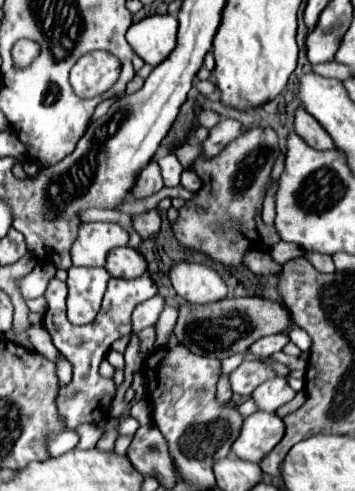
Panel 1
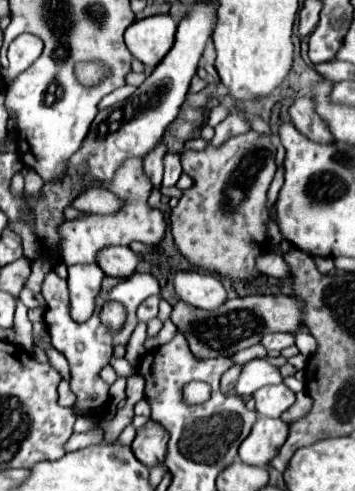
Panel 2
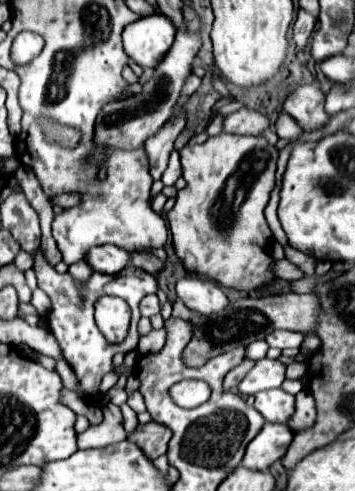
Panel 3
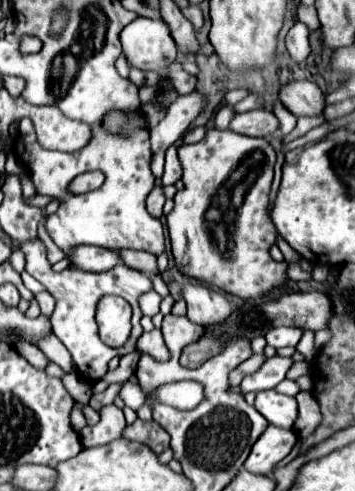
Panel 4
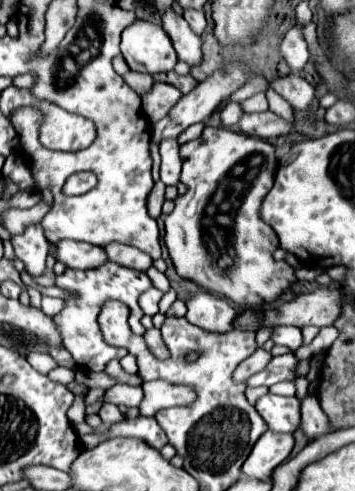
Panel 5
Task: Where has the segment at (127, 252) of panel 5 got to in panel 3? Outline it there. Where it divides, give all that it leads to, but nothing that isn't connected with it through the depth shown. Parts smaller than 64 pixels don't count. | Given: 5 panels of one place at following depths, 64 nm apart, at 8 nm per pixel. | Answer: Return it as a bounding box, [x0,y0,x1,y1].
[132,252,162,274]

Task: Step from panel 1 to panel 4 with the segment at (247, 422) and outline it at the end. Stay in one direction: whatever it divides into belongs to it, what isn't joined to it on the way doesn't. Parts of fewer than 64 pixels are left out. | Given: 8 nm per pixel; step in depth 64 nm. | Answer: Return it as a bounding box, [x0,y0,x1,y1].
[244,424,298,474]

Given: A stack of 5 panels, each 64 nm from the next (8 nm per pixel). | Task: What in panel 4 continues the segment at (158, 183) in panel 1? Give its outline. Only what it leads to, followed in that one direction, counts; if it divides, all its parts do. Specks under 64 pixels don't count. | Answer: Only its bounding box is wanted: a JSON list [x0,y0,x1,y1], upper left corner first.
[150,92,204,178]

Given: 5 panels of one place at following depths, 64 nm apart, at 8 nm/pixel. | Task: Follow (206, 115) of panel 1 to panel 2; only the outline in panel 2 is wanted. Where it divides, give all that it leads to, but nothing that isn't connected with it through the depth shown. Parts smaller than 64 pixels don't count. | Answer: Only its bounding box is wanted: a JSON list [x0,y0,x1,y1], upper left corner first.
[206,106,228,128]

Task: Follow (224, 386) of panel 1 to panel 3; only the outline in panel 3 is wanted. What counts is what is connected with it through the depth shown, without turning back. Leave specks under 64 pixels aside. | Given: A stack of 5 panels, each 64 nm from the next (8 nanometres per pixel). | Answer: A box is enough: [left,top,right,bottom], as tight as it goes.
[224,360,254,386]

